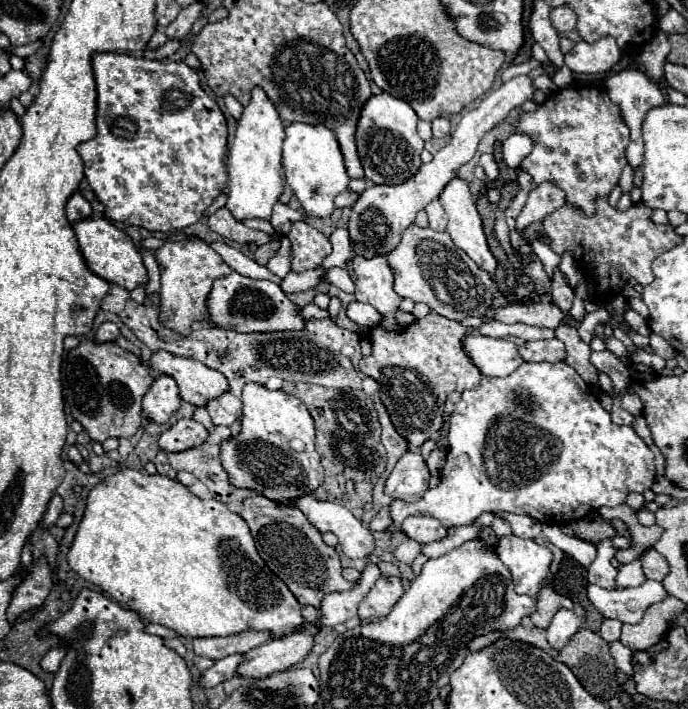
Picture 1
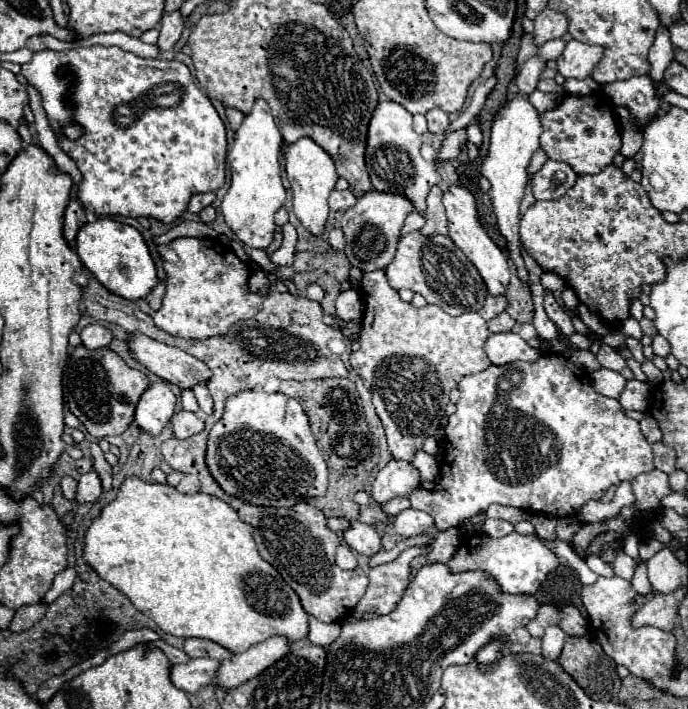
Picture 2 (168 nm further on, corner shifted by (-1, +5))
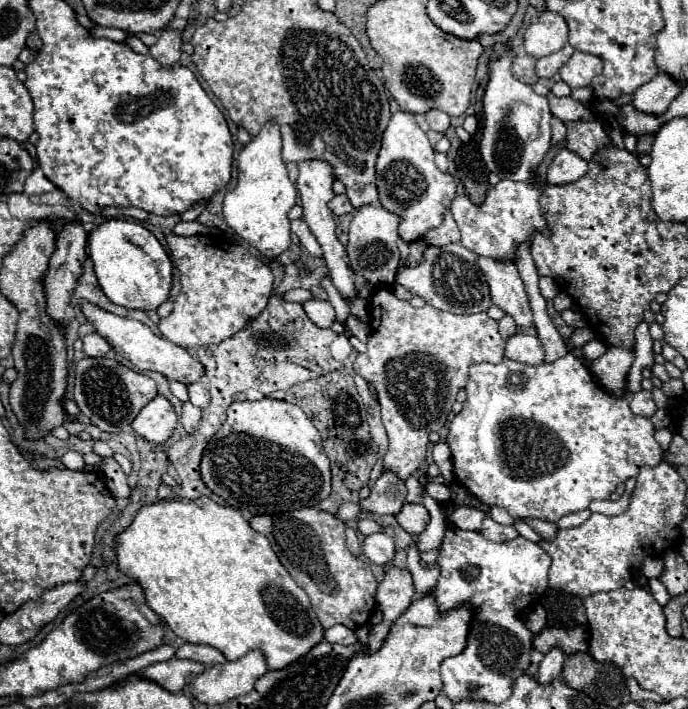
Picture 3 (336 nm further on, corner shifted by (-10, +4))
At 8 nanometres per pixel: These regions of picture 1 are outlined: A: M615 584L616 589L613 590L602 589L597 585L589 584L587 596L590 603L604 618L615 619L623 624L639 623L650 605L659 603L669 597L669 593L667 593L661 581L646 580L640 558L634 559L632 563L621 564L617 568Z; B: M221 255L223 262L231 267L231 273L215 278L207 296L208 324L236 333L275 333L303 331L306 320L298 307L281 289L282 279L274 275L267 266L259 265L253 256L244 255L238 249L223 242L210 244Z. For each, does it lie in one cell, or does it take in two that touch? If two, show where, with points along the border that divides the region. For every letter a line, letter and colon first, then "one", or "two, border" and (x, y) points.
A: two, border (645, 579), (638, 586), (616, 589)
B: two, border (231, 270), (236, 270), (251, 278), (271, 280), (279, 285)

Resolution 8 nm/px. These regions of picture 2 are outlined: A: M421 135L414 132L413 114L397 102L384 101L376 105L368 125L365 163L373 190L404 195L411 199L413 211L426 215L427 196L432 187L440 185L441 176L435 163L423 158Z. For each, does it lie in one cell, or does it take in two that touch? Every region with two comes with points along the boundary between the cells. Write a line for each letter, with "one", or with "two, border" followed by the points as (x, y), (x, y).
A: one

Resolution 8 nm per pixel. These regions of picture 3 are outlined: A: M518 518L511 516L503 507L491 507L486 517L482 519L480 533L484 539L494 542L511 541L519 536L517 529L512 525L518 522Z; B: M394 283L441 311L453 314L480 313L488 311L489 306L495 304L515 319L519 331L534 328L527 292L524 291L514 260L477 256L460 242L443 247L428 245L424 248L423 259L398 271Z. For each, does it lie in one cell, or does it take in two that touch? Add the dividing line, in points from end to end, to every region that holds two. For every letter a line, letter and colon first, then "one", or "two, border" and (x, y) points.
A: two, border (487, 512), (500, 524), (509, 524), (511, 526)
B: two, border (478, 256), (475, 264), (486, 281), (492, 303)

